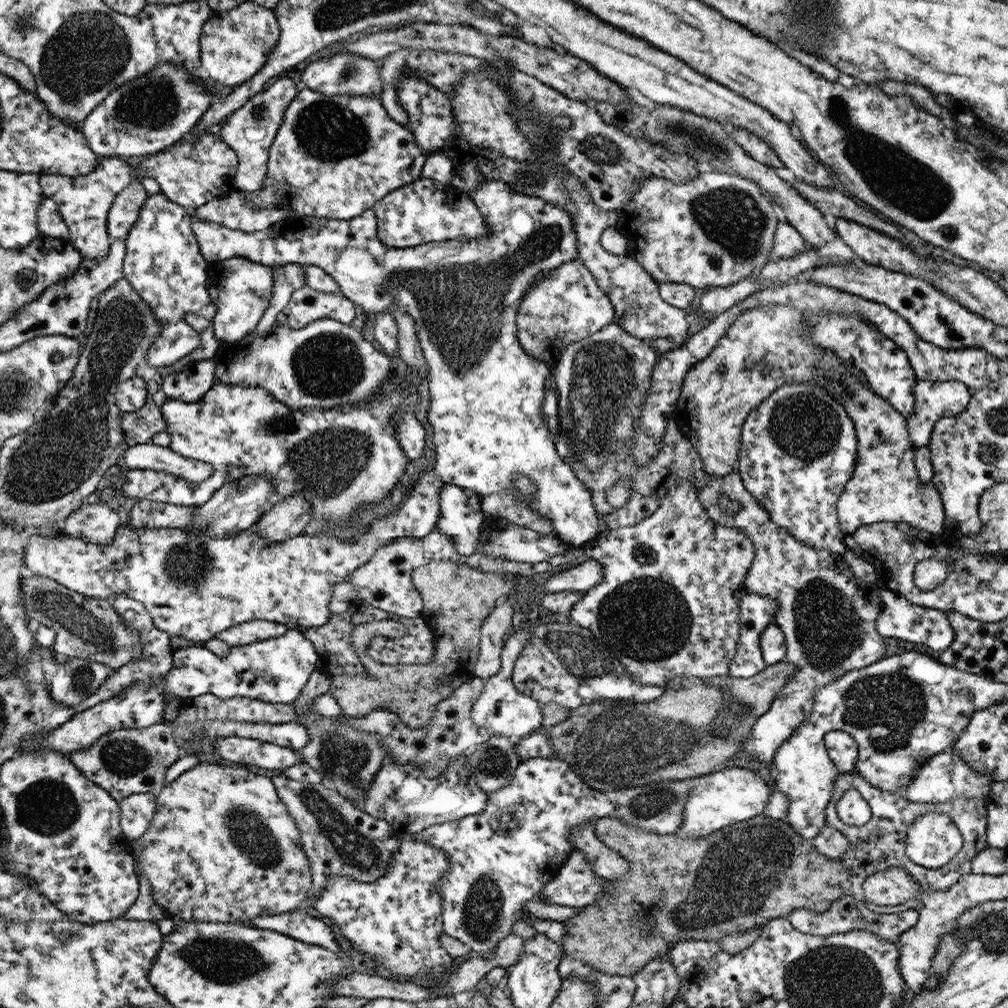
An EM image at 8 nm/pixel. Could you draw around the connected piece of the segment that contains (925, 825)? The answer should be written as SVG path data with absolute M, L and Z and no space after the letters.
M932 811L908 827L905 854L916 865L938 869L952 861L962 846L963 837L953 815Z

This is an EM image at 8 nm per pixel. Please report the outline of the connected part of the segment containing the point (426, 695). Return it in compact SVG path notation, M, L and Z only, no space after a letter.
M432 560L426 566L414 568L411 581L424 601L421 617L430 625L437 641L434 660L428 664L391 666L378 663L368 656L366 652L372 638L403 638L407 628L402 622L374 620L352 630L347 637L363 663L367 677L342 672L330 676L331 687L328 692L340 704L343 716L363 717L376 709L384 709L396 713L400 721L410 728L420 728L430 723L438 703L475 677L474 665L480 654L482 623L508 593L516 590L519 579L512 574L502 576L474 570L466 564L460 566L450 560Z

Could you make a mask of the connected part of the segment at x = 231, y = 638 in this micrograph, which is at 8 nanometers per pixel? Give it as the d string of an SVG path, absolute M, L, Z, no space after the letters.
M251 620L223 630L215 638L226 642L229 647L250 645L270 638L283 636L289 628L281 622Z

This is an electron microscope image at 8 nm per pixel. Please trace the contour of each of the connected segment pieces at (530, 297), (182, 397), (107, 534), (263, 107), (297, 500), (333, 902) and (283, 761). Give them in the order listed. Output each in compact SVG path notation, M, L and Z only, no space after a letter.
M578 258L561 264L548 271L548 275L530 283L520 301L515 326L524 351L537 360L545 360L554 370L564 347L592 336L608 326L614 317L614 305L608 300L608 295Z
M213 359L192 362L179 372L168 374L163 379L161 390L168 400L186 403L200 401L217 382L216 366Z
M95 498L72 512L61 525L61 529L65 534L84 538L88 544L106 546L112 544L120 525L116 510L110 509L105 502Z
M276 78L270 83L268 89L262 90L230 116L225 117L217 128L220 138L228 142L232 150L239 155L239 168L234 182L239 191L253 192L264 186L264 181L268 178L270 148L275 142L280 125L283 124L286 110L295 100L296 94L299 94L299 90L292 79Z
M295 495L288 501L271 506L252 527L256 534L272 544L299 536L311 519L312 512L304 497Z
M399 837L400 851L395 853L387 874L374 883L358 883L347 877L331 877L326 888L318 898L306 902L325 917L332 919L342 936L351 943L352 948L366 953L371 958L390 969L392 975L403 976L419 986L437 986L446 969L455 968L454 958L444 950L441 944L443 920L441 918L440 885L441 878L449 872L449 861L439 849L418 842L413 837Z
M238 736L217 737L214 749L223 760L269 774L304 761L295 750Z

